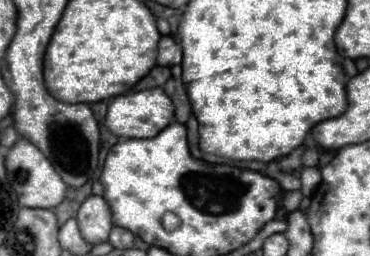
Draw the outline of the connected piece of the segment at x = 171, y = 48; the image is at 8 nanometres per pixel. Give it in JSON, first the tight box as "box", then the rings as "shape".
{"box":[157,36,181,66],"shape":[[[163,36],[159,40],[159,56],[157,64],[159,66],[175,66],[181,62],[181,50],[179,44],[173,40],[173,36]]]}

